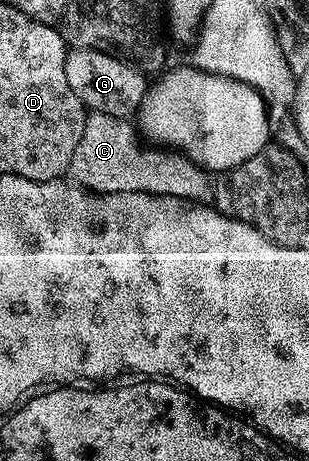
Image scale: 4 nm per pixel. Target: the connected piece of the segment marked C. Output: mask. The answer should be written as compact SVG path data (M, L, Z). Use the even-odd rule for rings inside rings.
M90 112L87 113L86 116L86 123L84 124L84 132L80 132L80 144L78 145L78 150L76 152L72 152L72 160L70 161L70 168L68 171L69 177L71 179L76 180L77 185L88 189L88 190L93 190L95 194L111 194L112 192L144 192L145 194L163 194L164 196L176 196L177 198L183 198L184 200L188 200L189 202L201 202L203 204L210 204L213 203L214 200L214 184L211 178L211 175L209 173L207 173L207 171L203 170L201 166L197 166L195 164L195 162L192 161L191 158L187 158L185 154L179 154L169 148L146 148L146 149L150 149L150 150L140 150L137 146L136 143L134 143L134 134L135 131L132 129L131 126L131 130L130 131L130 126L129 126L129 121L117 118L116 116L112 116L111 114L99 114L97 112Z

